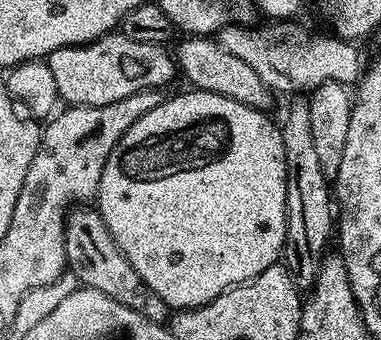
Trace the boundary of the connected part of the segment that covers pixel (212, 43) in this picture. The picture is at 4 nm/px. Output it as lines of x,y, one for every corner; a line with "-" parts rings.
184,37
181,40
181,43
174,47
174,58
179,74
185,75
195,90
218,93
262,112
269,110
274,92
265,85
262,77
258,77
258,73
254,73
254,69
250,69
250,65
246,65
246,61
226,53
226,49
222,49
219,42
212,37

